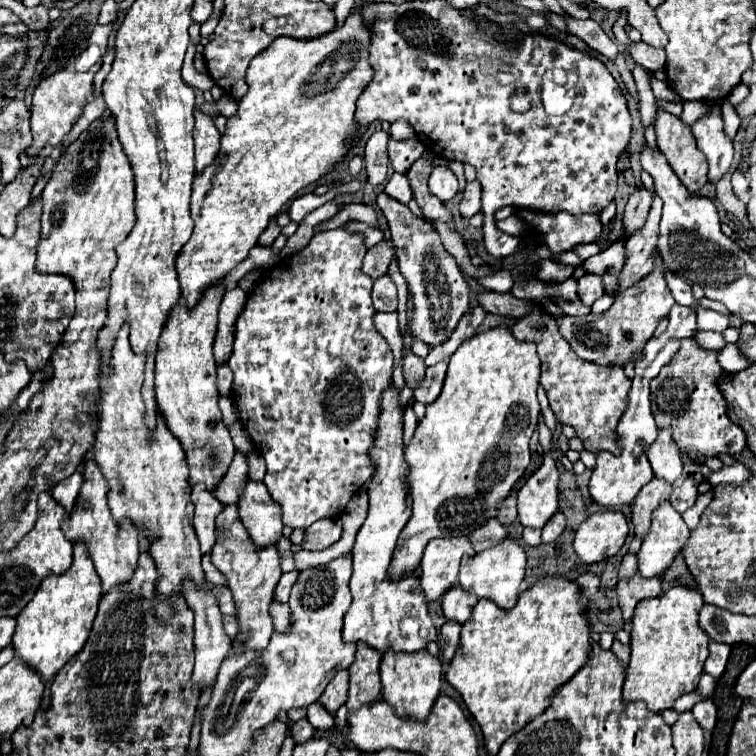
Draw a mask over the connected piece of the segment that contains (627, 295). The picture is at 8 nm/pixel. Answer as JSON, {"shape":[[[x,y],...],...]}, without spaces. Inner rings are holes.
{"shape":[[[656,260],[656,262],[658,264],[652,270],[652,274],[642,278],[632,288],[620,292],[616,296],[616,302],[610,294],[604,294],[596,304],[592,304],[594,314],[556,318],[562,336],[568,340],[568,344],[580,358],[602,364],[602,366],[612,366],[612,364],[624,366],[630,360],[634,360],[634,362],[640,360],[640,356],[644,354],[644,346],[654,336],[658,322],[664,318],[664,312],[670,310],[672,304],[675,304],[674,296],[670,294],[670,288],[666,286],[664,274],[660,270],[662,260]],[[596,314],[602,314],[602,316],[596,316]]]}

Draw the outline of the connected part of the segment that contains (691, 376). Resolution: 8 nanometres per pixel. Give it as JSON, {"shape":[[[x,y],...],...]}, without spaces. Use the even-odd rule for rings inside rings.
{"shape":[[[694,338],[682,340],[680,350],[670,364],[652,380],[652,414],[658,428],[672,428],[674,442],[682,454],[696,460],[696,454],[716,456],[720,452],[738,456],[746,448],[744,430],[728,416],[728,404],[718,390],[718,378],[726,372],[716,360],[716,352],[702,350]]]}

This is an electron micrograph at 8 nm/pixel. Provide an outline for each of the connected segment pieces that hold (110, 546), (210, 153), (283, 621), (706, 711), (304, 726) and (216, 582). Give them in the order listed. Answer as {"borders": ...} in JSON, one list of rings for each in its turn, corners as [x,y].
{"borders":[[[[88,458],[84,462],[84,484],[80,488],[78,500],[72,508],[72,512],[68,514],[70,518],[64,522],[64,534],[72,540],[84,540],[88,544],[88,552],[94,560],[96,572],[102,580],[102,590],[108,592],[110,588],[118,586],[118,584],[126,584],[134,570],[136,570],[136,562],[138,562],[138,552],[140,552],[140,534],[136,532],[136,528],[132,528],[132,524],[124,524],[124,528],[120,528],[120,524],[116,524],[116,520],[112,520],[112,514],[108,510],[106,504],[106,496],[108,496],[108,482],[104,480],[104,476],[100,474],[96,462],[92,458]]],[[[196,110],[194,118],[196,118],[196,126],[194,126],[196,172],[202,172],[218,156],[218,150],[220,150],[220,132],[216,130],[212,116]]],[[[272,602],[270,614],[272,614],[272,620],[274,620],[274,630],[276,632],[286,632],[288,624],[290,624],[290,608],[288,608],[288,604]]],[[[710,698],[706,700],[700,700],[694,708],[692,708],[692,714],[694,718],[698,720],[698,724],[704,728],[704,730],[712,730],[716,726],[716,706]]],[[[306,718],[298,720],[298,722],[296,722],[296,724],[292,724],[290,728],[292,728],[292,736],[294,736],[296,744],[302,744],[302,742],[306,742],[306,740],[314,738],[314,728],[310,726],[310,722],[308,722]]],[[[208,556],[202,558],[202,568],[204,568],[204,574],[206,574],[206,582],[210,582],[212,586],[228,586],[226,580],[220,576],[220,572],[214,568],[214,564],[210,562]]]]}

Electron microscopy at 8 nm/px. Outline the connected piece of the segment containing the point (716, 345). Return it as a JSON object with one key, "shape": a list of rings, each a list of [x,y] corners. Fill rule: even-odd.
{"shape":[[[699,331],[696,340],[700,342],[702,348],[710,348],[710,350],[720,350],[726,345],[726,341],[720,333],[713,331]],[[708,340],[708,342],[706,342]]]}

